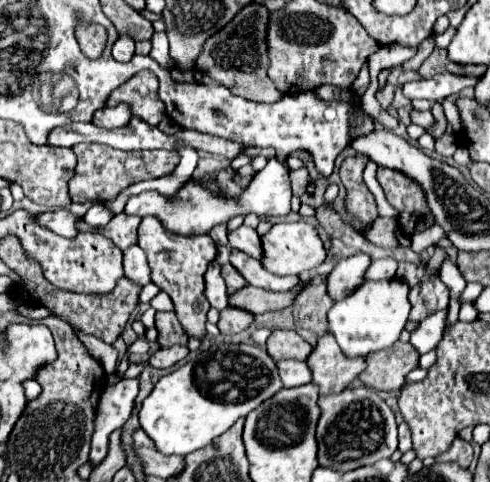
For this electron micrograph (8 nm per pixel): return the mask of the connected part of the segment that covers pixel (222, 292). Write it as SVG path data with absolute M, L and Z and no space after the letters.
M214 262L210 264L208 272L204 274L204 280L206 280L206 298L210 302L210 306L222 310L226 308L226 284L224 284L224 278L220 276L220 264Z

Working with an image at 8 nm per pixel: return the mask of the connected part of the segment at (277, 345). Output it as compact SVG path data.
M272 330L268 338L268 352L274 356L274 360L306 360L312 348L294 330Z

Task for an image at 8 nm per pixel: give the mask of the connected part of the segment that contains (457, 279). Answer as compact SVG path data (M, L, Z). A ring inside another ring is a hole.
M448 257L442 262L439 277L450 290L448 316L446 321L446 327L448 327L458 320L460 309L459 297L465 289L467 282L464 280L456 264L454 264Z

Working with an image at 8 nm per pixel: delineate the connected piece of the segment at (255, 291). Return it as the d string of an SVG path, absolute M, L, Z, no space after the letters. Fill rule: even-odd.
M244 286L228 296L228 304L232 308L240 308L240 310L246 310L256 316L256 314L282 310L282 308L290 306L294 302L294 296L300 290L302 288L296 286L290 292L270 292L270 290L262 290L262 288L254 288L254 286Z

